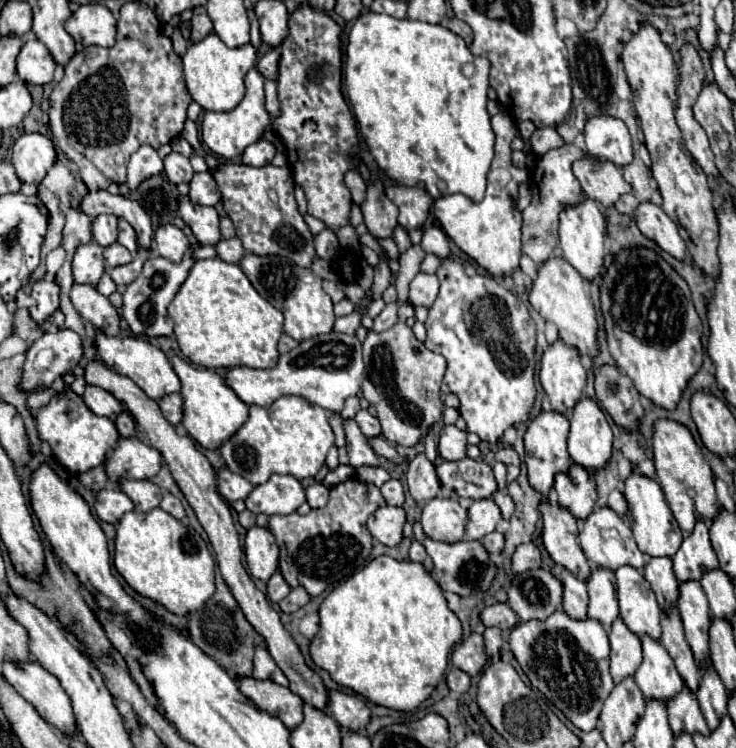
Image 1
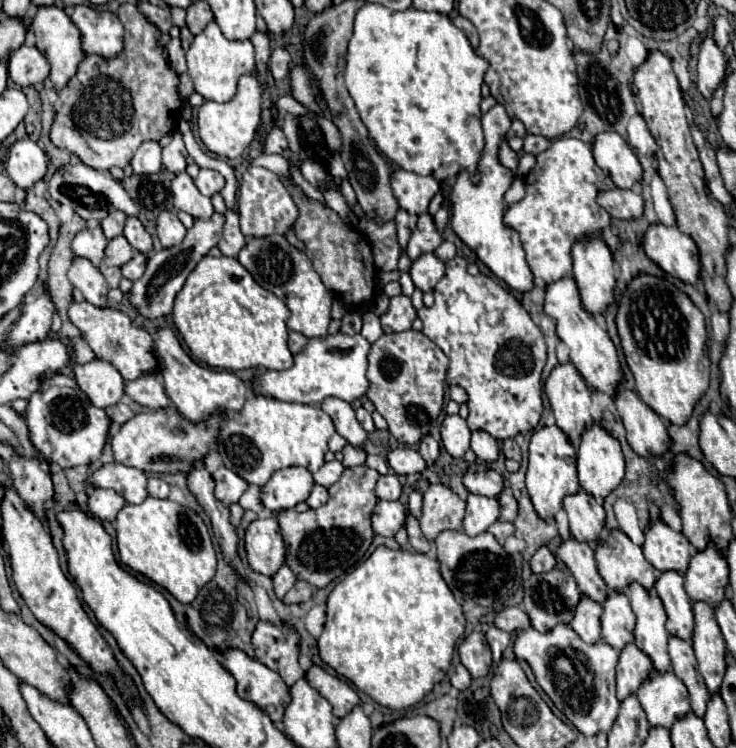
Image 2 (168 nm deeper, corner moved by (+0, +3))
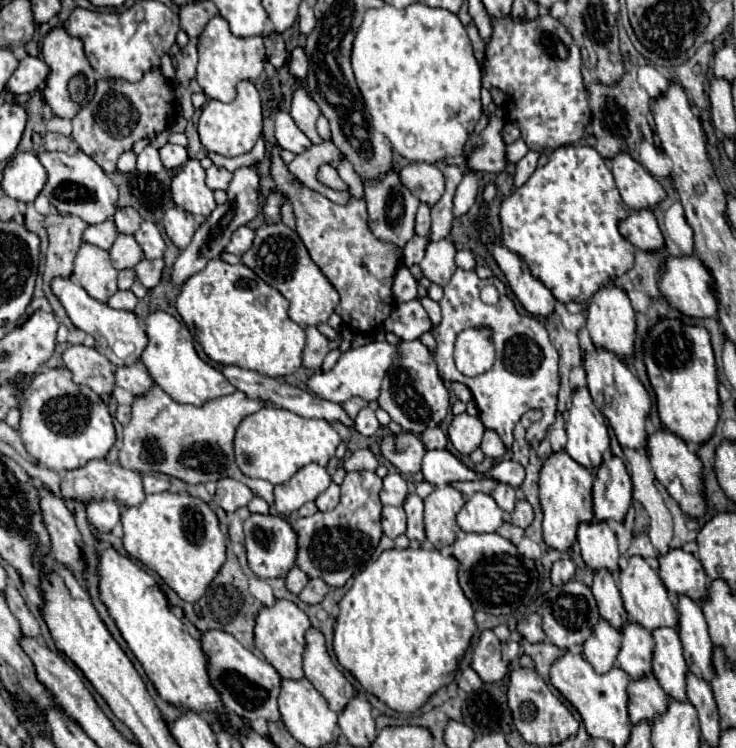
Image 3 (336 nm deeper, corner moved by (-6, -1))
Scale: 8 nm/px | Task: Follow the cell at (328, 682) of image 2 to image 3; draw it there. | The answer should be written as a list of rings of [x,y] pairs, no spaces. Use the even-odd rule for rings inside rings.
[[[310,628],[306,640],[308,646],[304,652],[304,674],[328,700],[330,708],[340,714],[346,704],[356,696],[356,692],[352,684],[344,678],[344,674],[332,664],[324,646],[324,636],[316,628]]]

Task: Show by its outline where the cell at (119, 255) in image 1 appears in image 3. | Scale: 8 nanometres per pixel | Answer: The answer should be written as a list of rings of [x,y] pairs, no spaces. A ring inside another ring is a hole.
[[[120,234],[114,242],[114,246],[110,248],[110,258],[112,258],[112,266],[116,270],[124,270],[124,268],[134,268],[144,258],[144,252],[138,246],[138,242],[134,240],[134,236]]]

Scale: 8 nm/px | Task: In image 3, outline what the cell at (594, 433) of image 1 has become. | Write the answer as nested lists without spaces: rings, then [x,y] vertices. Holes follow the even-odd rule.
[[[616,454],[604,458],[596,468],[592,496],[596,520],[624,520],[632,504],[632,480]]]

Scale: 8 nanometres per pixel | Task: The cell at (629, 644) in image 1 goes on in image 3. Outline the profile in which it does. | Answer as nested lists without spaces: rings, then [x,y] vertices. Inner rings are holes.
[[[644,674],[638,680],[630,680],[628,686],[628,714],[632,722],[652,720],[656,710],[664,710],[668,704],[668,694],[662,690],[654,674]]]

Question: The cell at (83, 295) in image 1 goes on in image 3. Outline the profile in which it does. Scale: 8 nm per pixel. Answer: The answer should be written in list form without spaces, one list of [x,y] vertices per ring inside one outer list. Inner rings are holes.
[[[86,242],[80,246],[76,254],[74,278],[98,302],[108,302],[110,296],[118,290],[116,288],[118,272],[110,264],[110,254]]]

